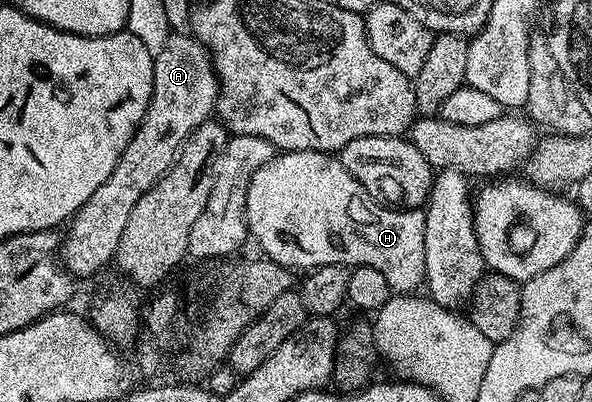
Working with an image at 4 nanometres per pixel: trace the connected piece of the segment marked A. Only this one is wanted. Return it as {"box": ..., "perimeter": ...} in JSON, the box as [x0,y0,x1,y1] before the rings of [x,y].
{"box":[58,34,220,277],"perimeter":[[[170,34],[161,51],[154,55],[152,64],[152,100],[148,102],[144,119],[122,157],[118,157],[118,165],[110,173],[108,182],[92,194],[90,201],[81,205],[67,224],[68,235],[66,231],[58,255],[64,270],[73,277],[96,275],[106,263],[115,260],[118,241],[122,241],[122,229],[126,229],[130,209],[138,205],[138,197],[142,197],[142,193],[149,191],[171,169],[186,137],[190,137],[198,125],[209,122],[216,110],[220,84],[216,81],[212,56],[191,34]]]}

